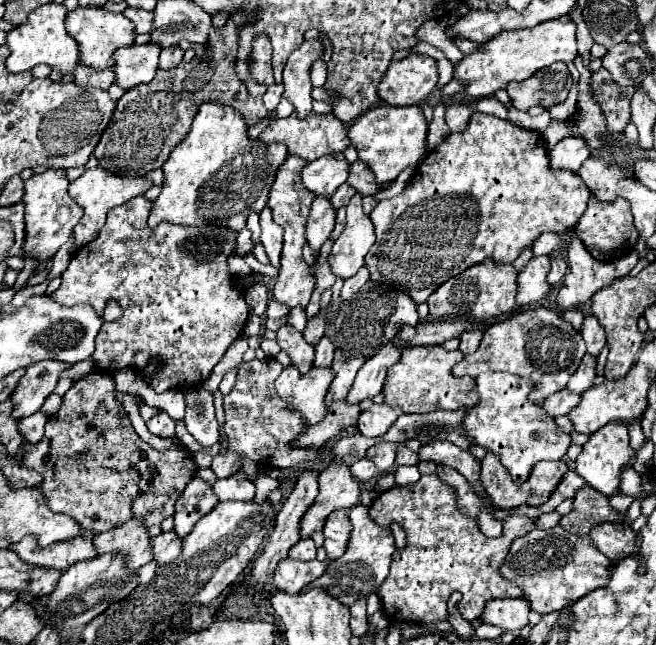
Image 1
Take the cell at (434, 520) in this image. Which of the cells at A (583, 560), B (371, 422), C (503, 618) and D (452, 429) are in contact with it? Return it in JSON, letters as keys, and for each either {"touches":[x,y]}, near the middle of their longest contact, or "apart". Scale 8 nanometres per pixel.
{"A":{"touches":[505,557]},"B":"apart","C":{"touches":[503,598]},"D":"apart"}

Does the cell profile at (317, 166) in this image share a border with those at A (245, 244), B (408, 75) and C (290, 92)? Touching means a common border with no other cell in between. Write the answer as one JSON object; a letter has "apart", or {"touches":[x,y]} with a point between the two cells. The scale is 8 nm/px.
{"A":"apart","B":"apart","C":"apart"}

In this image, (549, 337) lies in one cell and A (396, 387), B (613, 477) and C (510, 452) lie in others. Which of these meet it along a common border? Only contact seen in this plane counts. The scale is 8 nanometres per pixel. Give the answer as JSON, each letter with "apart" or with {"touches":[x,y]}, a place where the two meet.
{"A":{"touches":[462,376]},"B":"apart","C":{"touches":[514,374]}}

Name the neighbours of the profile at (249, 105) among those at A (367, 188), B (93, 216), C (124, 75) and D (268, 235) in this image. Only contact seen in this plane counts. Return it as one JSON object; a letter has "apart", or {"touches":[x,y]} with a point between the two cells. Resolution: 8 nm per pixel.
{"A":"apart","B":{"touches":[119,175]},"C":{"touches":[144,82]},"D":"apart"}

